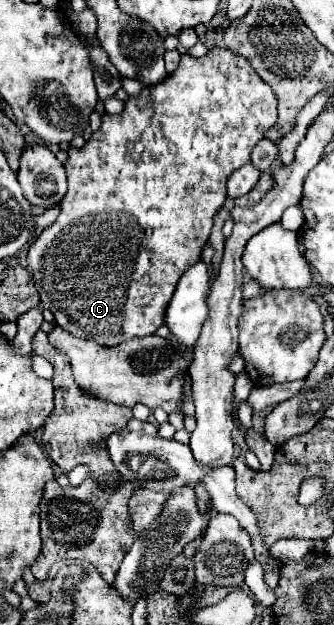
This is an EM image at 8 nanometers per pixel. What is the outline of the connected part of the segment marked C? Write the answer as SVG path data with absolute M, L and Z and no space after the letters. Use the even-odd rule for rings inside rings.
M212 47L204 57L192 57L182 55L180 65L174 73L170 73L164 81L152 87L144 87L138 95L130 95L124 101L124 111L118 115L102 113L102 125L98 131L92 133L92 137L80 147L68 149L68 161L66 161L66 175L68 175L68 191L62 199L62 211L58 219L48 225L36 241L28 249L28 269L32 271L36 289L40 293L40 301L44 309L50 309L54 315L54 321L58 327L66 329L74 337L80 339L92 339L96 343L102 343L106 347L120 345L122 341L134 339L134 337L146 337L156 333L166 319L166 307L174 295L176 283L182 277L184 269L190 267L200 259L202 247L208 241L214 215L222 209L226 201L226 181L228 177L250 163L250 153L254 145L264 139L264 133L274 127L276 123L276 95L270 91L270 85L264 83L258 73L252 69L246 57L226 49L226 47Z

